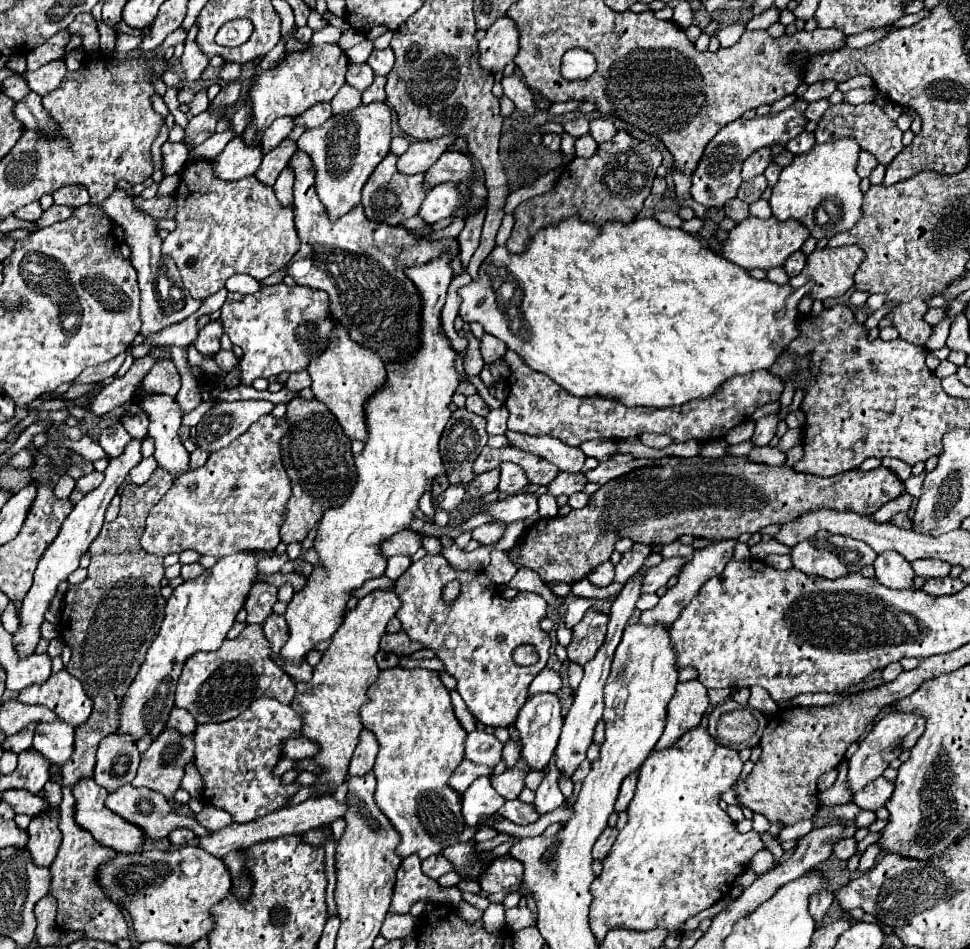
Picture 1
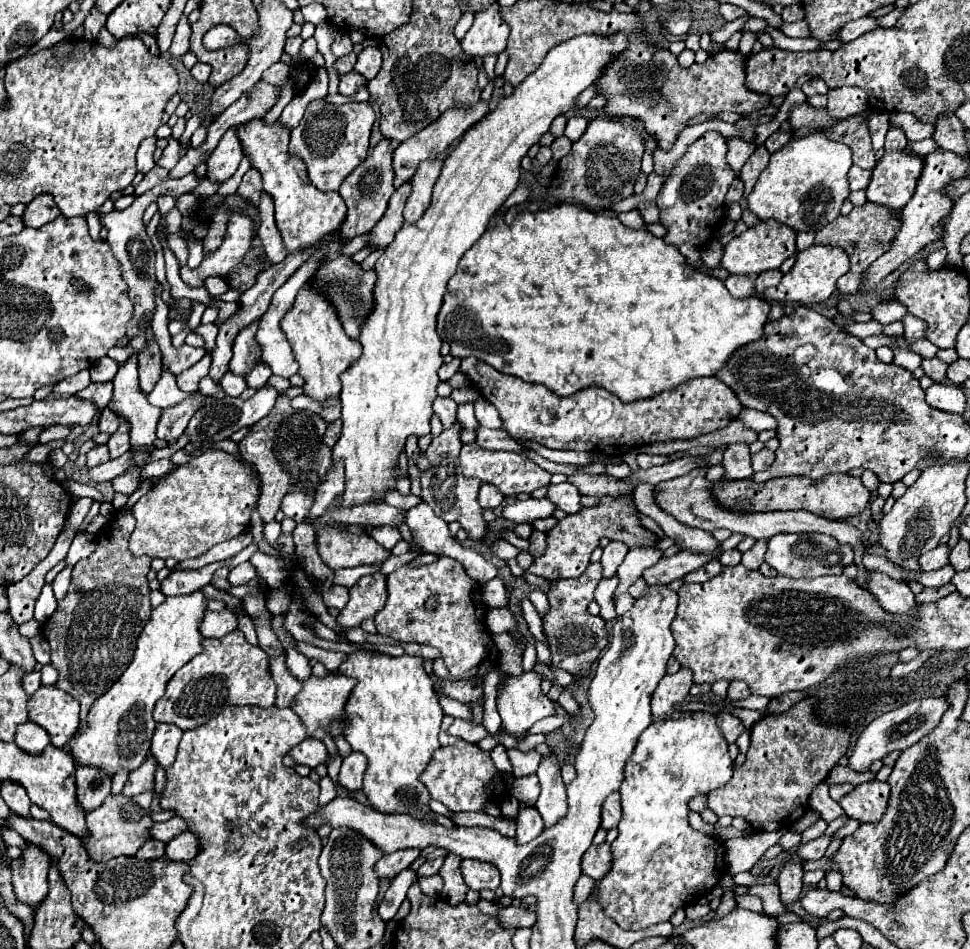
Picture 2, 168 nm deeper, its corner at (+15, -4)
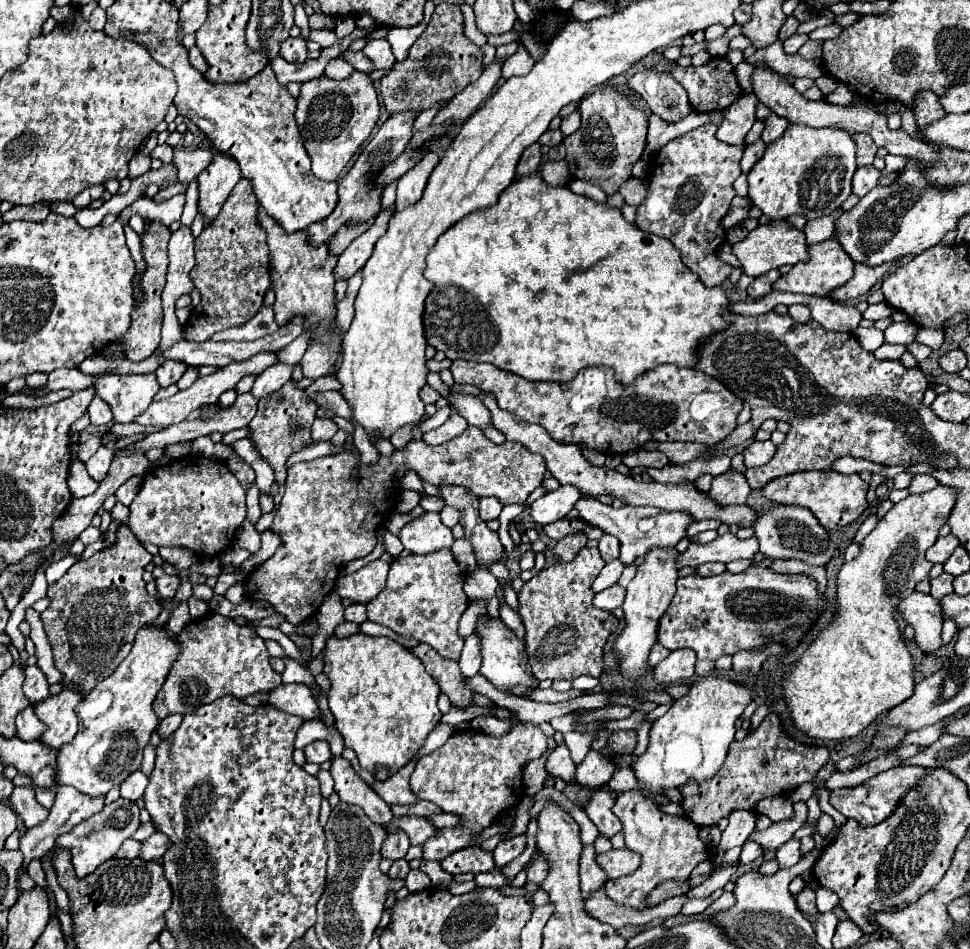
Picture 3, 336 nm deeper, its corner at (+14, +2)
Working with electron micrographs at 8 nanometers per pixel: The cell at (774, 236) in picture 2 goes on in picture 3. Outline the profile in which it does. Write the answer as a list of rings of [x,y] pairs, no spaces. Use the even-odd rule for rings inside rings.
[[[775,221],[775,223],[755,227],[753,231],[749,231],[749,235],[743,241],[737,241],[733,245],[733,255],[739,259],[743,273],[747,273],[751,277],[759,277],[771,269],[781,267],[781,265],[795,265],[809,257],[805,233],[791,227],[787,221]]]

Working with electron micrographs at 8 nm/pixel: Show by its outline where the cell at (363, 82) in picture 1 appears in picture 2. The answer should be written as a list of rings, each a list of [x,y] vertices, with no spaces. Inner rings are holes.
[[[348,53],[346,57],[340,57],[336,61],[336,71],[338,75],[344,75],[344,73],[350,73],[354,69],[354,63],[356,63],[356,53]]]

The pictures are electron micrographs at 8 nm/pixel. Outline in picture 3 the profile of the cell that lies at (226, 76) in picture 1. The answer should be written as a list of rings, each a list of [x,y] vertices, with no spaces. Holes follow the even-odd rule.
[[[191,47],[191,49],[189,49],[189,63],[191,63],[197,71],[201,71],[201,73],[207,71],[207,61],[205,61],[205,57],[201,55],[201,51],[199,51],[197,47]]]

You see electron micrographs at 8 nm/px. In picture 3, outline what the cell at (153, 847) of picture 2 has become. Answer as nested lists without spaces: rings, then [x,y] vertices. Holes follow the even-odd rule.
[[[127,839],[127,843],[121,845],[121,849],[117,851],[115,857],[137,857],[141,853],[141,847],[143,847],[143,843],[139,843],[135,839]]]

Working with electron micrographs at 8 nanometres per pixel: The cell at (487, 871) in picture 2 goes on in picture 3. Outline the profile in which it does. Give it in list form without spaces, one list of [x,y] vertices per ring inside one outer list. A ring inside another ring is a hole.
[[[465,847],[461,851],[455,851],[453,855],[445,857],[441,861],[443,869],[449,871],[451,875],[457,873],[485,873],[493,871],[493,855],[489,851],[483,851],[481,847]]]

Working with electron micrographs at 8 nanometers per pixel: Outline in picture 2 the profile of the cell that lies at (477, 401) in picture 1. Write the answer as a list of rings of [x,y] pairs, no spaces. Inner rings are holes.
[[[436,397],[436,399],[434,399],[434,403],[432,403],[432,411],[442,419],[444,429],[448,429],[448,427],[452,427],[452,425],[454,425],[456,409],[458,409],[458,405],[456,405],[452,399]]]

